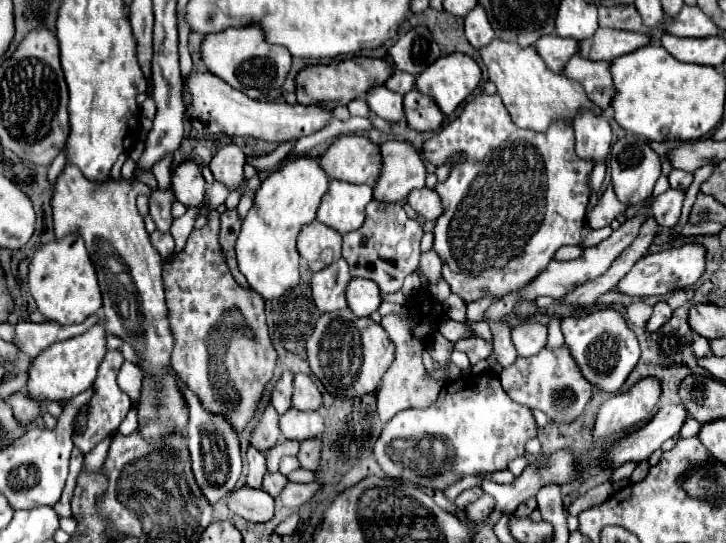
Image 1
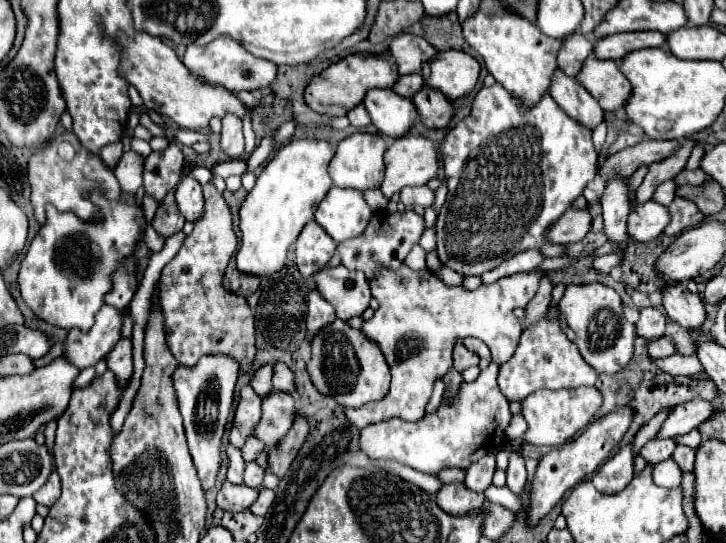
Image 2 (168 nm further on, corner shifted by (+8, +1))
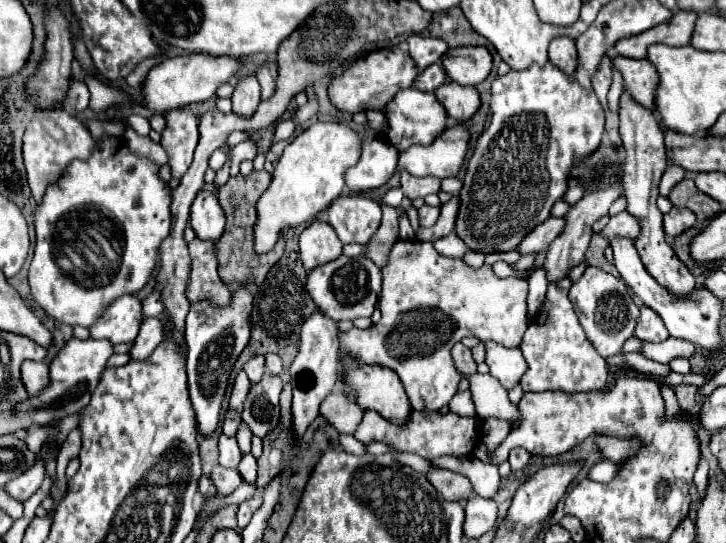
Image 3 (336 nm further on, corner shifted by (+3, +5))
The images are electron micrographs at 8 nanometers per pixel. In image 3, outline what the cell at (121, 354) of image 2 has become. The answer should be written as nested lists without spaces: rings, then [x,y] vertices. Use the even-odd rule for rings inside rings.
[[[145,318],[139,330],[139,336],[135,338],[135,344],[131,348],[131,358],[133,360],[145,360],[151,356],[151,352],[161,344],[165,336],[165,328],[159,318]]]

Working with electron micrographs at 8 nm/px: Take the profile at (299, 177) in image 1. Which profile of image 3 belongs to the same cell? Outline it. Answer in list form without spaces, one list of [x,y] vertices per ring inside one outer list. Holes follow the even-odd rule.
[[[317,122],[311,128],[303,130],[283,152],[273,182],[267,192],[257,202],[257,224],[255,224],[255,252],[269,252],[279,232],[285,232],[287,226],[297,226],[315,218],[325,210],[335,198],[339,198],[345,186],[345,172],[357,164],[361,156],[361,138],[347,124],[339,122]]]

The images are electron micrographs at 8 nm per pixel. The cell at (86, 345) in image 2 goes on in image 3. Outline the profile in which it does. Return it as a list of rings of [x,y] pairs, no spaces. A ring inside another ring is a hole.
[[[119,296],[109,304],[105,314],[89,328],[91,338],[109,338],[113,344],[137,338],[143,320],[141,300],[137,296]]]

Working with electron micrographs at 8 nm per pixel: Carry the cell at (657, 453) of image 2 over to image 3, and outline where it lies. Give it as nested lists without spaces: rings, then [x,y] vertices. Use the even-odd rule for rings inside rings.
[[[607,436],[597,438],[597,446],[599,446],[603,460],[611,460],[611,462],[625,460],[639,448],[635,440],[619,440],[619,438],[607,438]]]

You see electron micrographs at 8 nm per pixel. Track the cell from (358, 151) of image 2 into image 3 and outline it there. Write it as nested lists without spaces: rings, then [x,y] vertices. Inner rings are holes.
[[[365,138],[359,162],[347,170],[345,184],[353,194],[377,190],[389,182],[397,170],[399,150],[383,138]]]

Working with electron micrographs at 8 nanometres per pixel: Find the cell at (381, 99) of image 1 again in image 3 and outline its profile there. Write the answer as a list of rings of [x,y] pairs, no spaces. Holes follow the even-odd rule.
[[[417,88],[397,92],[397,96],[387,104],[385,116],[387,116],[387,124],[389,124],[387,138],[399,152],[407,150],[413,144],[427,146],[447,128],[447,112],[441,106],[441,102],[435,100],[435,94],[421,92]]]

